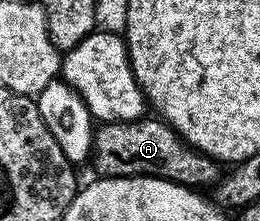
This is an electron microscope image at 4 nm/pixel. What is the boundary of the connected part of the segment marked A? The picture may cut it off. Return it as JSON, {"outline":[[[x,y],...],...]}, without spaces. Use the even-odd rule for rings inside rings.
{"outline":[[[149,120],[106,121],[96,126],[91,165],[98,169],[101,177],[158,177],[198,191],[221,180],[223,169],[214,157],[191,148],[164,121]]]}

